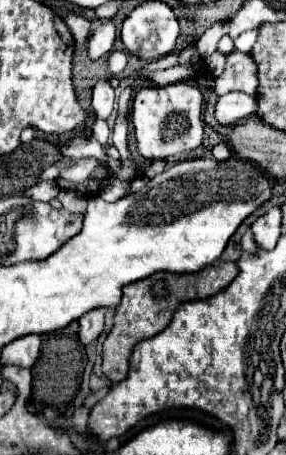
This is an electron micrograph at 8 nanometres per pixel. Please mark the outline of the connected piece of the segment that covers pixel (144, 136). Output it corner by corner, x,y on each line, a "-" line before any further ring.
175,82
161,88
141,88
133,100
131,120
135,126
135,138
141,156
159,160
191,152
203,142
203,94
189,82

